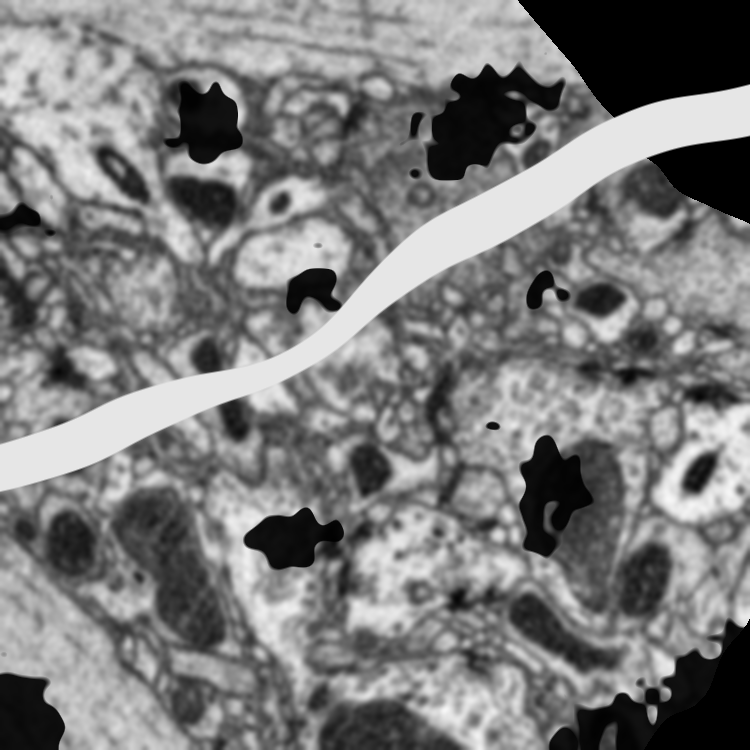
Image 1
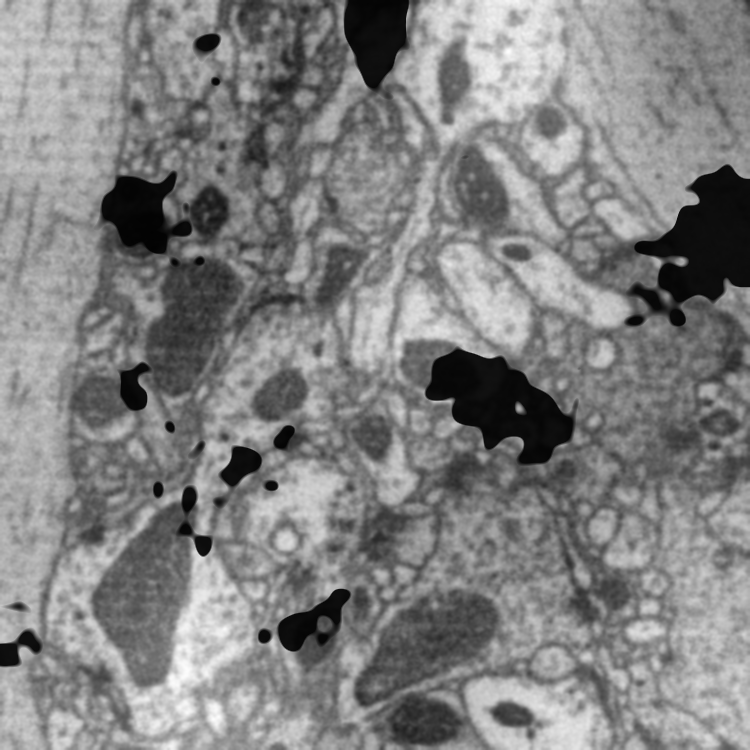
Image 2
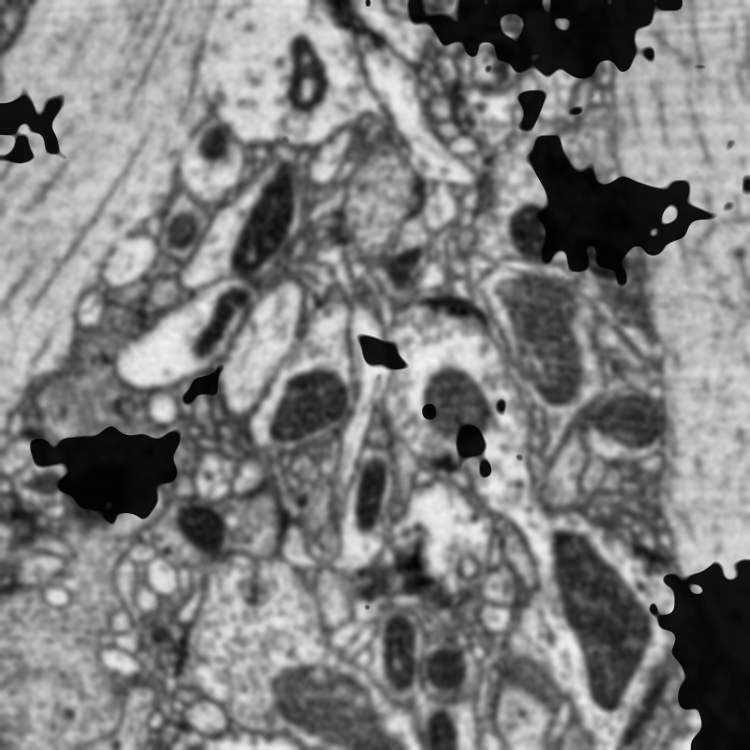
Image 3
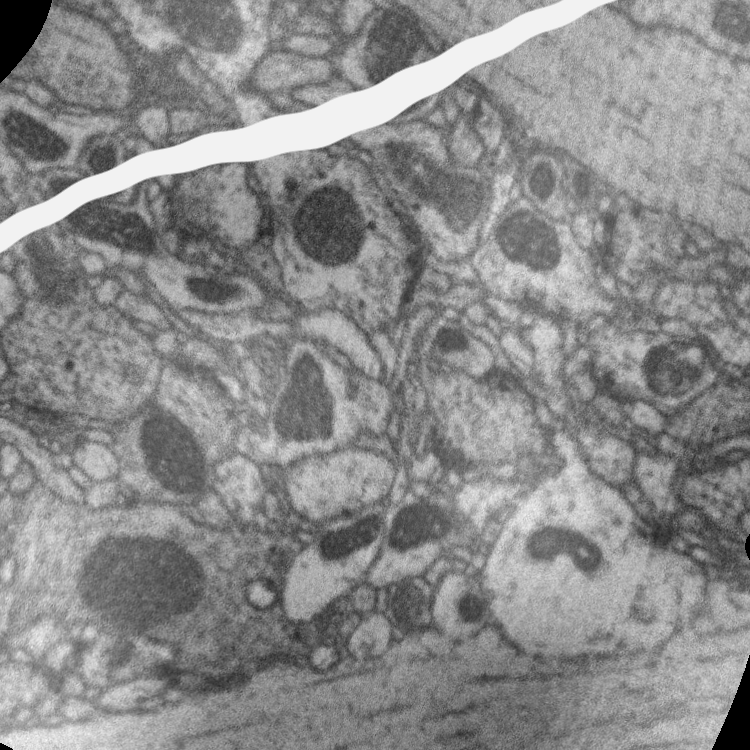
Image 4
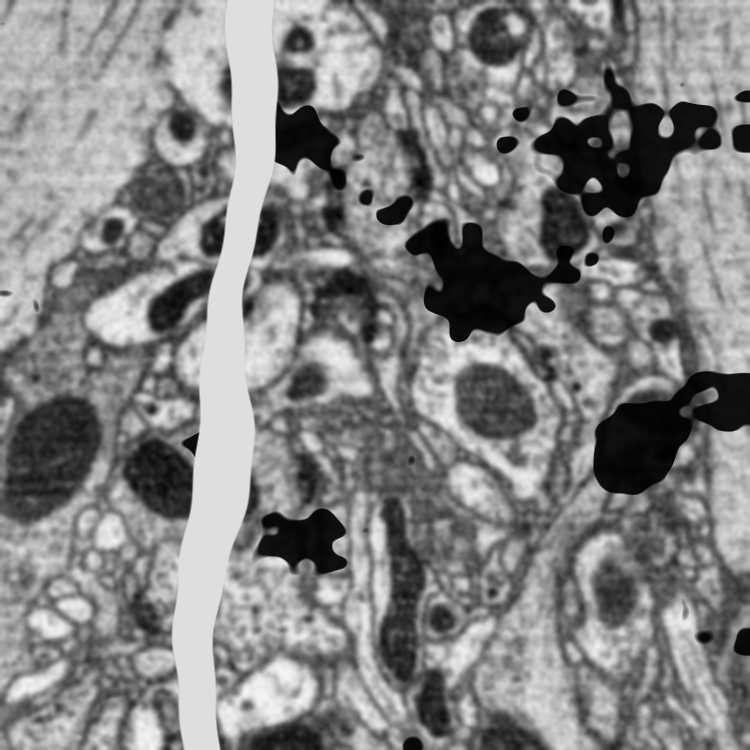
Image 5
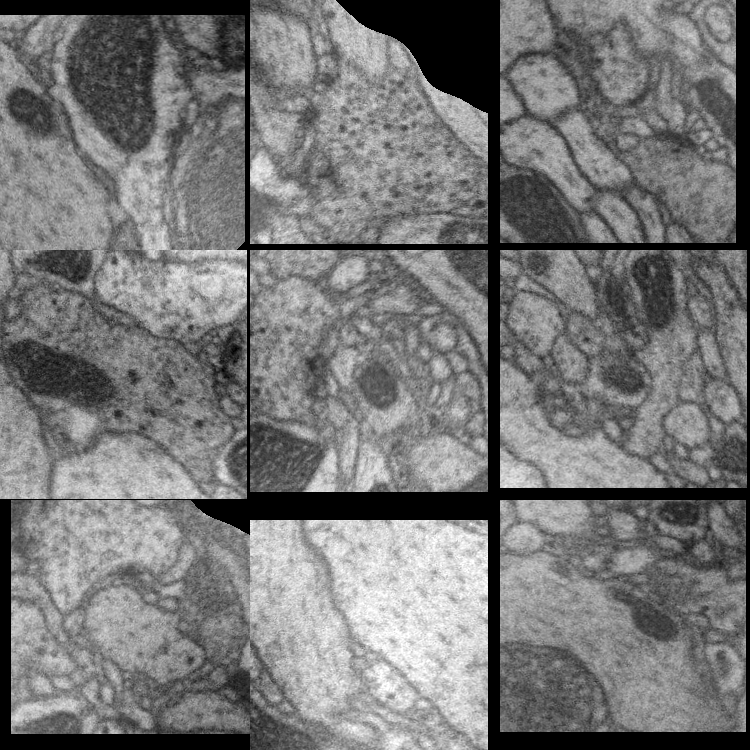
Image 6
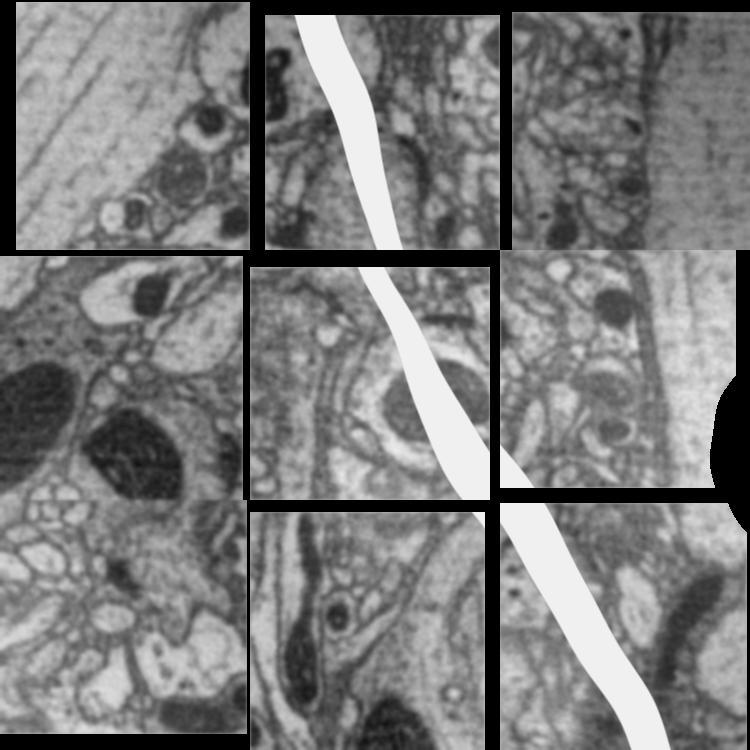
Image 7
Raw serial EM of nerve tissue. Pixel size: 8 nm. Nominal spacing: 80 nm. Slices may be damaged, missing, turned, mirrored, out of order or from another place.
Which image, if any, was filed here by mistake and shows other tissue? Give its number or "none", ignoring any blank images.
6

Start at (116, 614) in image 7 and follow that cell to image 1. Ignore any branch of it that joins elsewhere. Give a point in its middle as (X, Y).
(665, 427)

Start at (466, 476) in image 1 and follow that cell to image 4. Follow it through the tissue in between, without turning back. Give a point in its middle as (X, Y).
(140, 306)

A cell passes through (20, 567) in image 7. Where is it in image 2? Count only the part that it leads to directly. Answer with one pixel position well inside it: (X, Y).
(647, 631)

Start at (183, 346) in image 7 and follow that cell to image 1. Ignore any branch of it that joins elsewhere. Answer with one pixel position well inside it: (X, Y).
(311, 251)

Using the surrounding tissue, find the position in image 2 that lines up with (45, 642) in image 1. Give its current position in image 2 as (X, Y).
(38, 242)

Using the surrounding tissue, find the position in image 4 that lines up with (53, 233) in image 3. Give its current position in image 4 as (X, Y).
(367, 722)

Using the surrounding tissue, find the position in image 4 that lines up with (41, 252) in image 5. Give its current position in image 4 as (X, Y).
(326, 687)

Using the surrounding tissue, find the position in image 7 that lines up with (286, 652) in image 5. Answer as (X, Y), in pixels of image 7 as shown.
(211, 621)

